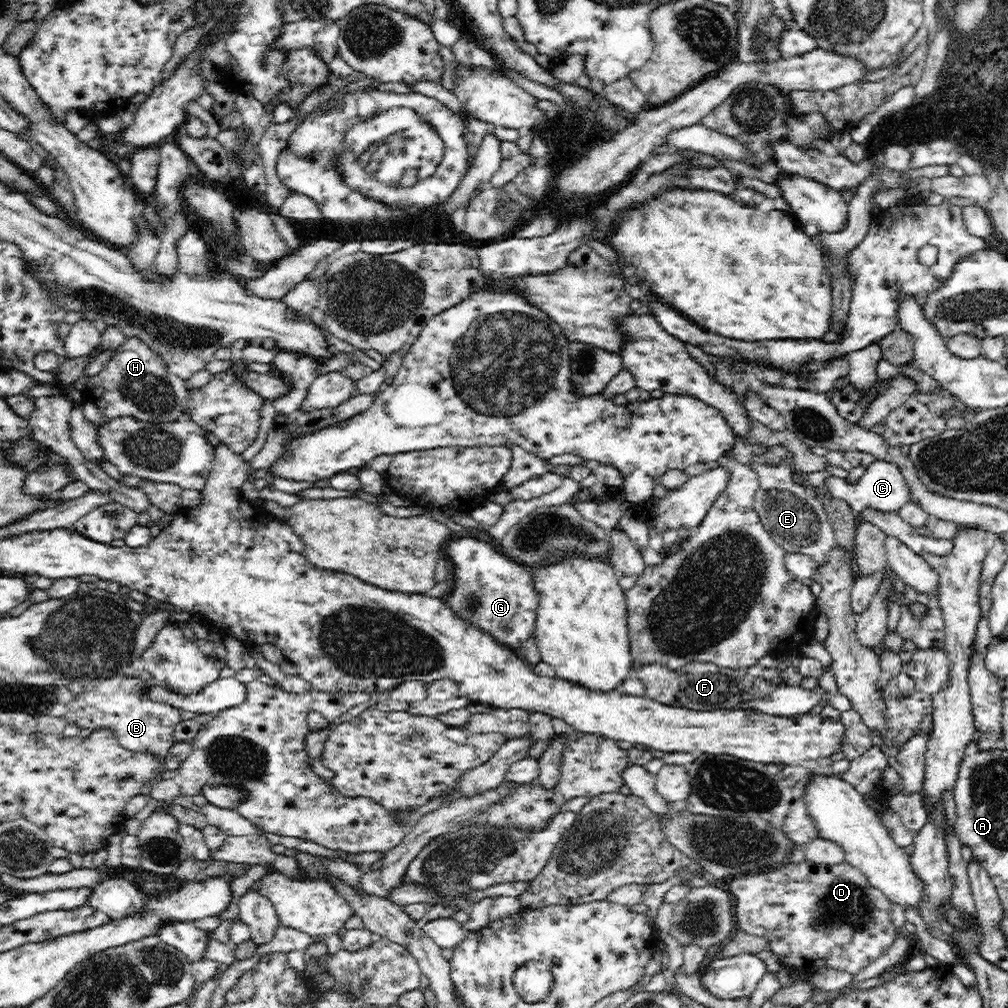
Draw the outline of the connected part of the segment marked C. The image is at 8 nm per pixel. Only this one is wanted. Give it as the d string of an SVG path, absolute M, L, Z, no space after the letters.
M874 460L866 468L863 476L860 476L855 484L850 484L848 480L829 476L824 482L830 496L845 500L850 508L860 516L861 512L871 508L878 512L899 513L899 510L907 503L912 501L910 486L905 481L906 478L902 475L900 469L895 464L884 462L883 460Z

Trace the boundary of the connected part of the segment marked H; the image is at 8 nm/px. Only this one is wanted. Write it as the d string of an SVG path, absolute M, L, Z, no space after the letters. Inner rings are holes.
M127 338L124 344L120 345L115 351L115 355L104 365L102 371L91 376L85 387L81 390L84 401L96 404L102 413L101 422L97 427L102 427L110 419L131 416L136 420L154 421L178 421L185 417L186 402L189 396L190 386L187 381L175 374L172 374L164 360L160 358L142 340Z

